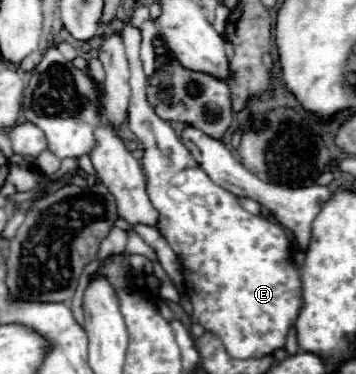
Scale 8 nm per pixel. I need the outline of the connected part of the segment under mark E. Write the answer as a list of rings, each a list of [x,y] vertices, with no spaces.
[[[125,20],[123,28],[125,50],[131,68],[131,102],[129,102],[129,128],[143,146],[143,170],[147,176],[147,194],[153,208],[159,212],[157,230],[171,244],[173,252],[183,264],[183,280],[193,304],[193,322],[199,322],[205,330],[215,332],[227,352],[233,358],[259,358],[271,354],[275,348],[285,346],[289,328],[293,326],[301,308],[301,280],[297,268],[291,264],[289,242],[283,226],[269,222],[267,218],[245,212],[237,198],[211,182],[211,178],[199,168],[189,150],[181,144],[169,122],[161,120],[145,98],[145,72],[139,58],[141,30]]]

